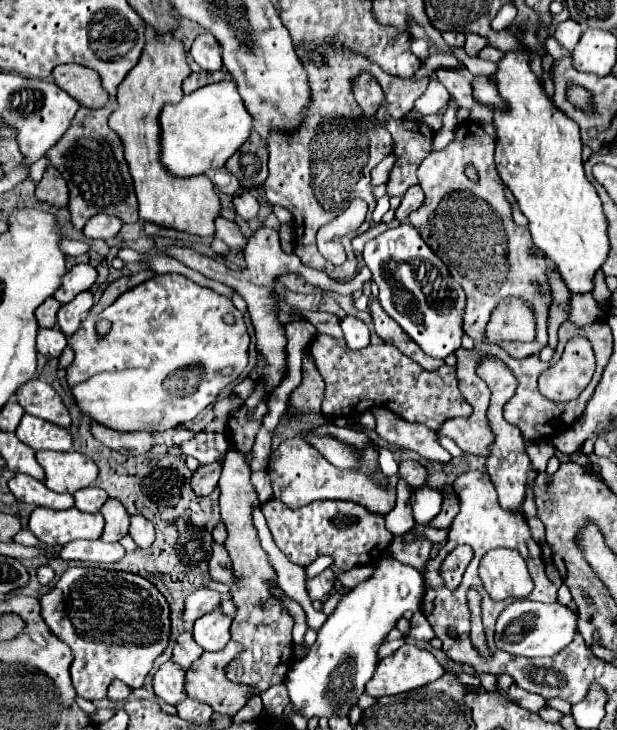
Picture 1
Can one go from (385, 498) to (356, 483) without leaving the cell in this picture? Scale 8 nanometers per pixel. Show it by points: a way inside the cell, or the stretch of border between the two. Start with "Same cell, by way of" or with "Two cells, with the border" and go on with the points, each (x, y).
Same cell, by way of (369, 494)

